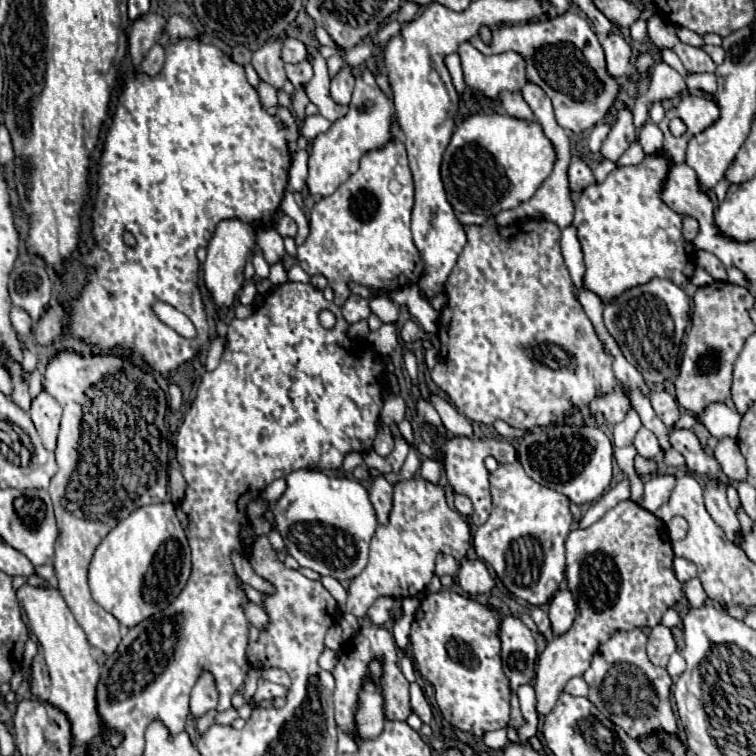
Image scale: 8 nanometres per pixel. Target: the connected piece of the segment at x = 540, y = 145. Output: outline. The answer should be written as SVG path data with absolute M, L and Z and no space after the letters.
M477 113L463 121L463 125L453 133L451 143L443 153L441 177L447 193L447 201L459 213L477 213L495 217L499 211L515 209L519 203L531 199L541 183L551 175L555 163L555 151L551 141L543 135L539 123L527 123L501 113Z

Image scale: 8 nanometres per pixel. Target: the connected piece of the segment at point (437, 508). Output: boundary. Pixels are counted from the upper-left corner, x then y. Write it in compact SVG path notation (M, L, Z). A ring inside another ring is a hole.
M421 475L401 481L393 487L393 509L389 513L387 525L379 525L371 547L369 563L349 585L347 611L355 617L365 617L367 609L377 597L417 597L429 585L435 573L437 553L455 555L461 561L471 545L469 523L453 509L449 509L445 499L445 487L425 481Z

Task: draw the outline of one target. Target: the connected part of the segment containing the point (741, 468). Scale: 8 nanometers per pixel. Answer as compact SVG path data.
M721 439L715 447L715 459L719 461L723 473L731 481L745 481L745 477L747 477L745 457L741 457L741 451L739 451L735 439Z

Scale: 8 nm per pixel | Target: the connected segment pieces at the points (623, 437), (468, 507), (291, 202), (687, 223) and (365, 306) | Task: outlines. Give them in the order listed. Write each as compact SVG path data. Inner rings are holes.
M631 409L627 413L627 417L613 427L613 445L615 447L631 445L633 443L633 432L638 432L640 427L641 421L639 421L639 415L637 415L635 409Z
M455 495L455 509L463 515L463 517L469 517L473 513L473 505L469 501L469 497L465 495Z
M287 191L285 197L283 197L281 209L283 209L285 215L289 215L289 217L295 219L295 223L297 223L297 227L299 227L295 242L297 245L303 245L305 239L307 239L307 235L309 235L309 221L307 221L307 217L305 217L305 213L301 211L301 207L295 203L295 199L293 199L293 195L291 195L289 191Z
M683 215L683 237L687 241L693 241L697 237L697 233L699 233L697 221L693 217L689 217L689 215Z
M351 295L343 305L343 317L347 323L357 323L361 319L367 319L369 315L371 315L369 303L359 295Z

